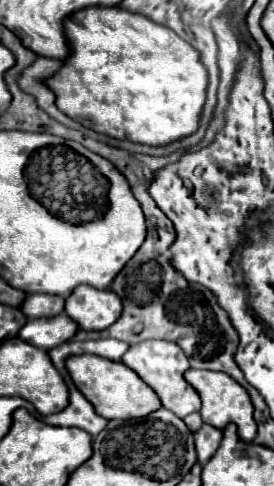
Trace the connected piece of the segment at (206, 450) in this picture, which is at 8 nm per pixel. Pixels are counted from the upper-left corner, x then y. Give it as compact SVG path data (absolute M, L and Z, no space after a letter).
M204 423L196 433L194 433L194 441L196 441L196 453L198 453L198 461L200 465L204 465L218 449L220 441L222 441L222 431L214 429L212 425Z

